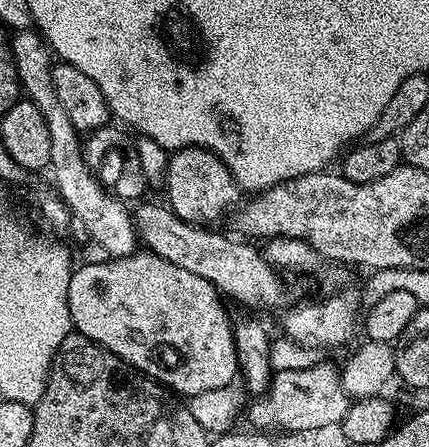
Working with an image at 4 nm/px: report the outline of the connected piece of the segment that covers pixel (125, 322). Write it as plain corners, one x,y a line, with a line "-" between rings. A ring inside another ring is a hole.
136,252
126,258
114,258
104,260
105,262
93,262
90,266
78,265
73,271
69,281
69,320
72,329
78,334
87,336
96,346
101,346
105,350
110,350
115,356
119,356
129,366
133,366
140,374
146,374
156,382
160,382
164,389
177,396
192,396
201,392
208,392
212,389
223,388
234,385
238,377
239,369
237,364
236,342
233,339
233,323
230,311
225,311
222,295
217,287
213,286
203,276
194,276
183,268
178,268
176,264
171,264
171,260
163,260
159,256
148,252

